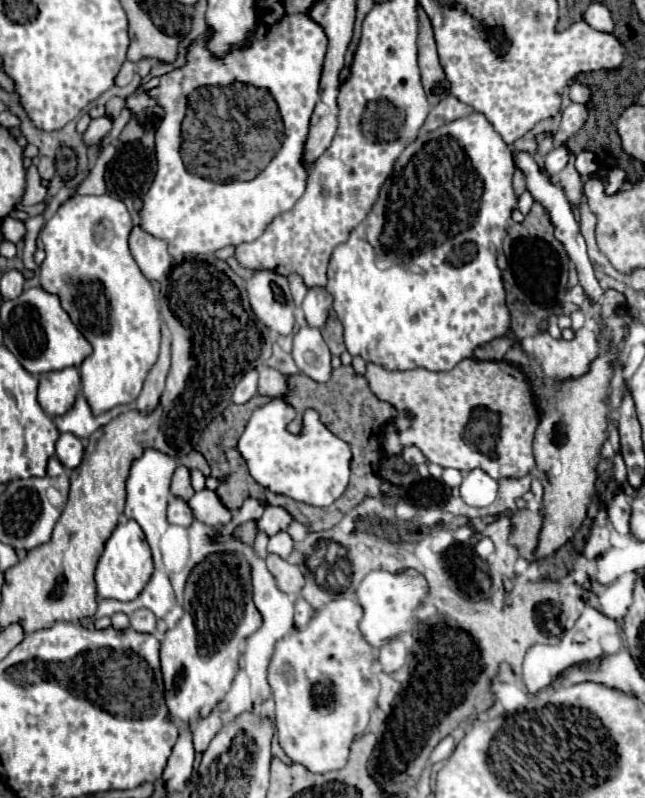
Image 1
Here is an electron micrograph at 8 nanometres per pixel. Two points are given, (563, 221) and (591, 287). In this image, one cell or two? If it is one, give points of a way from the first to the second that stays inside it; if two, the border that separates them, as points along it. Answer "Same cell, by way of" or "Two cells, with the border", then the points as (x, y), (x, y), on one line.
Same cell, by way of (569, 233), (578, 255)

